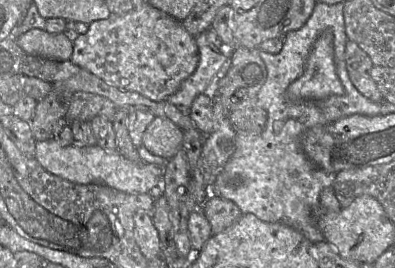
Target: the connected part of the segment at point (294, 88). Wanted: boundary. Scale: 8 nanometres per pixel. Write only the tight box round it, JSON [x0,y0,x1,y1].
[285,31,343,101]

